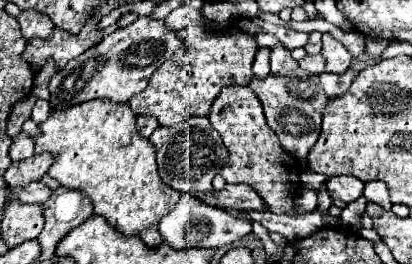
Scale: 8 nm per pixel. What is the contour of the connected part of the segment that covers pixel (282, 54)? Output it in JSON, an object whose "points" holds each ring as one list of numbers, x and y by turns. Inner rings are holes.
{"points":[[282,44,272,48,272,56,270,56,270,74,272,76,278,76,280,72,286,72,286,70,296,70,296,68,298,68,298,62,290,56,288,48,284,48]]}

